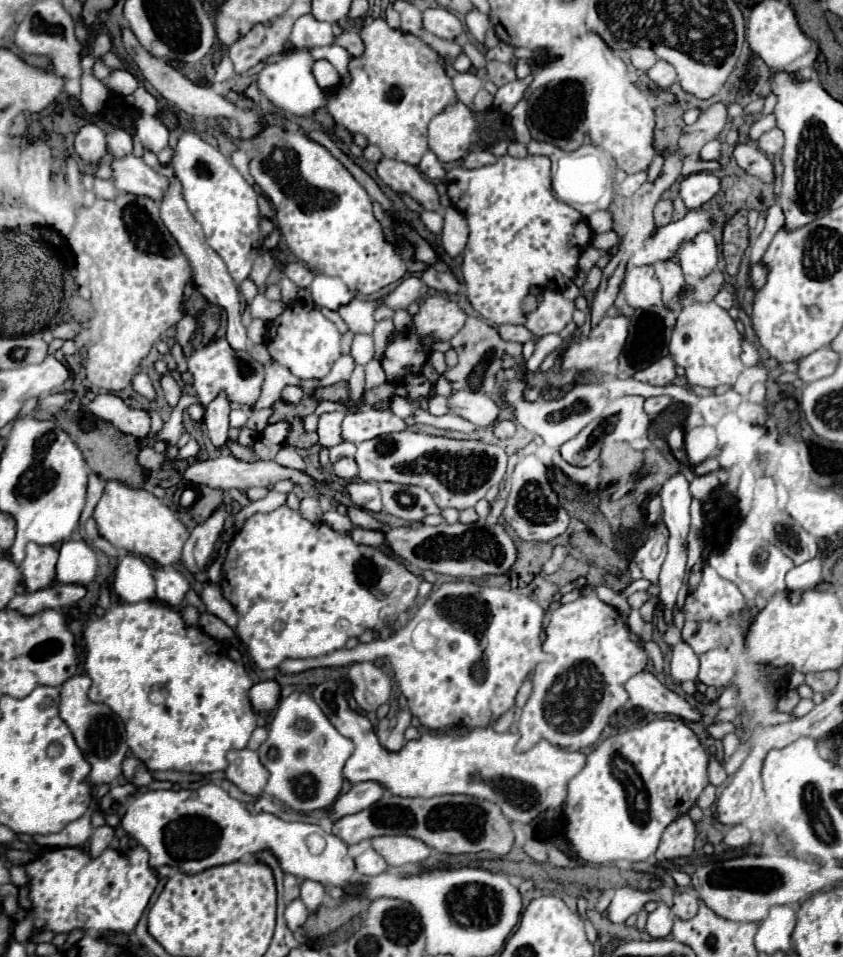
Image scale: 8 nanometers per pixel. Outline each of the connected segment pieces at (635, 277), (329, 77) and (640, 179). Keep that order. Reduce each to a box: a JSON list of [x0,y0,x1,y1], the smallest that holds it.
[[622,266,662,308],[314,60,334,88],[620,172,648,196]]

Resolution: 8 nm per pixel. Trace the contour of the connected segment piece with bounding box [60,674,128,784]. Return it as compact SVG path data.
M86 674L72 676L62 684L62 694L60 694L60 718L68 724L68 728L74 734L74 740L78 748L82 750L84 758L90 762L92 772L90 772L90 782L92 784L108 784L122 772L122 760L128 754L126 746L126 732L124 732L124 722L106 706L106 704L96 704L90 702L88 690L90 690L92 680Z

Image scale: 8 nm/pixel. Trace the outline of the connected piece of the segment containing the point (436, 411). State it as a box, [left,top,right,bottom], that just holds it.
[432,396,450,416]

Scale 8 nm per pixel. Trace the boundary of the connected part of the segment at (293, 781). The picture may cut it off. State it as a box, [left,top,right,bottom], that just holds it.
[258,690,352,812]

